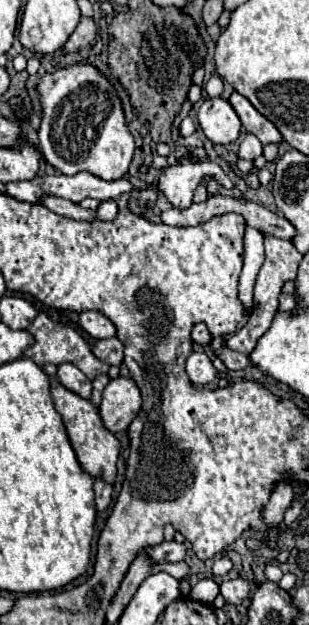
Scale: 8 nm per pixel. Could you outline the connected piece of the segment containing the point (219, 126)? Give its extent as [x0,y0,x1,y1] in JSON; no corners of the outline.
[198,98,242,146]

